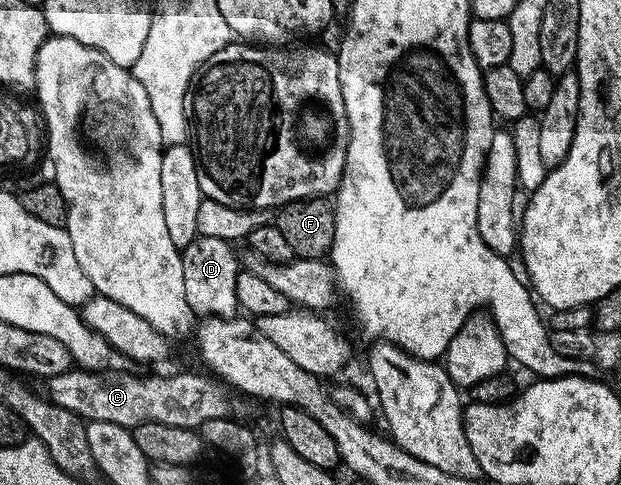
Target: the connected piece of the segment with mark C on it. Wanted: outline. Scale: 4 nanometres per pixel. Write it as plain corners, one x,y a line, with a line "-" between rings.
69,370
47,377
46,395
58,406
87,422
114,422
134,429
142,422
166,422
166,426
200,429
214,418
228,416
228,396
207,375
180,372
177,376
135,376
135,371

